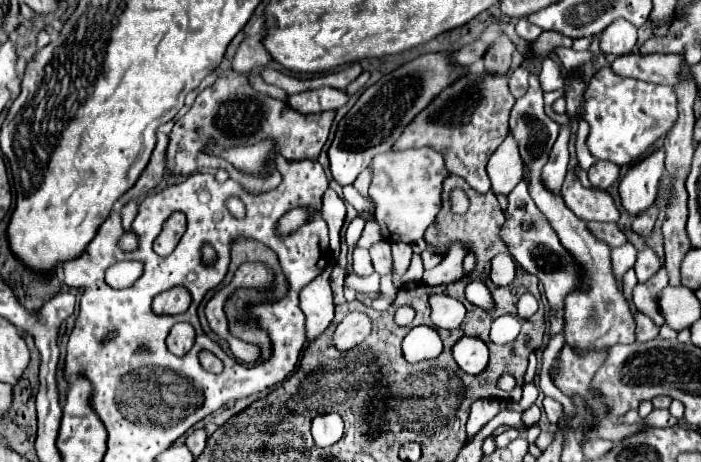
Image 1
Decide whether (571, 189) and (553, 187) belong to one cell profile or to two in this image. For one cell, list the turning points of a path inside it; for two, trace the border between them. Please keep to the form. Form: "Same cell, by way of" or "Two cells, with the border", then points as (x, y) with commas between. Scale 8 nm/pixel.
Two cells, with the border (561, 196), (561, 188), (564, 184), (570, 162), (568, 144), (571, 137), (571, 125), (569, 123)

